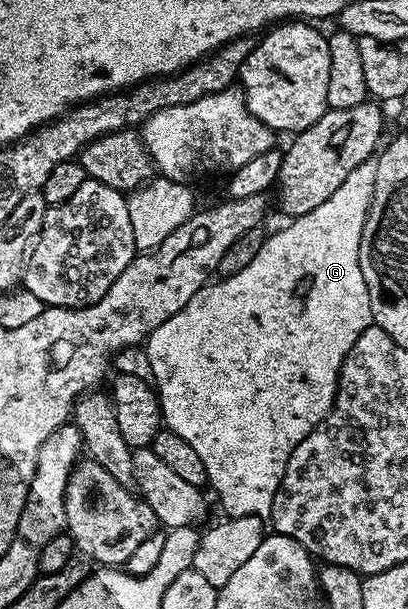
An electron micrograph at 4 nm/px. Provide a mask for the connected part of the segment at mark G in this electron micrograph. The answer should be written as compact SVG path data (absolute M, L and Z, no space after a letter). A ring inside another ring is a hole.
M369 160L358 164L358 168L354 168L354 172L350 172L350 176L346 176L346 180L342 180L338 192L334 192L334 196L330 196L330 200L318 204L318 208L314 208L314 212L306 212L306 216L291 219L287 223L289 226L282 227L277 234L269 233L265 237L262 248L258 248L258 259L266 260L268 258L268 279L264 282L264 307L261 310L259 304L256 303L255 296L248 294L248 286L252 286L256 282L256 269L258 268L256 262L251 262L246 264L246 268L242 268L242 272L221 277L216 280L220 282L213 281L204 289L199 290L190 300L190 304L186 304L186 308L182 308L182 312L170 316L170 320L166 320L166 324L154 328L154 332L146 339L150 368L154 368L154 389L160 395L160 415L164 417L164 426L178 436L182 436L182 440L186 440L186 444L190 444L190 448L194 448L194 452L198 452L202 464L206 464L208 486L216 493L221 508L225 510L223 513L229 518L258 516L265 520L271 519L274 496L282 484L284 469L294 452L294 448L298 448L298 444L302 444L302 440L306 440L306 436L332 409L332 404L336 400L336 381L340 379L340 369L344 363L344 357L348 355L354 340L358 340L360 333L367 326L373 325L372 313L370 312L370 292L366 288L366 280L362 276L362 268L360 267L360 241L362 240L364 221L374 196L375 175L375 161ZM168 394L216 394L216 398L171 398Z

